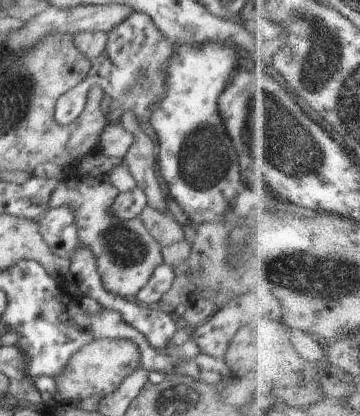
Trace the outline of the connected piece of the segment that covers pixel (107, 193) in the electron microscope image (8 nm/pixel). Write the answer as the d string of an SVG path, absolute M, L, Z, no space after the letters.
M74 177L61 179L51 191L50 206L69 205L76 214L78 239L80 244L89 247L96 256L96 267L103 286L113 294L127 298L135 296L153 271L163 263L162 246L147 232L139 217L120 221L110 216L109 209L118 195L118 190L109 182L97 177Z

